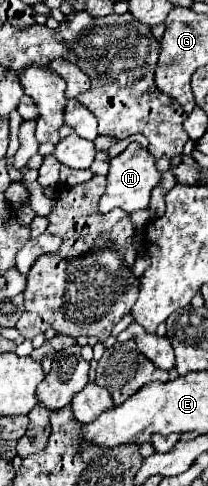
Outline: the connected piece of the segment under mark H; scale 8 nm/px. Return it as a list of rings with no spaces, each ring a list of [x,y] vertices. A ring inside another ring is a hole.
[[[132,142],[120,156],[110,160],[110,172],[108,172],[108,186],[100,200],[100,212],[110,212],[114,208],[122,208],[126,212],[144,210],[150,206],[150,192],[154,186],[158,186],[162,180],[162,174],[156,170],[154,156],[142,148],[140,144]]]

